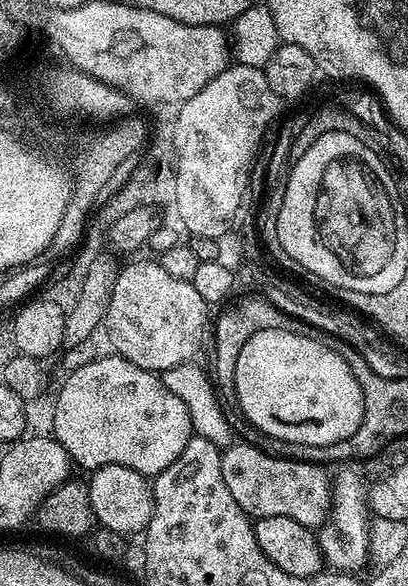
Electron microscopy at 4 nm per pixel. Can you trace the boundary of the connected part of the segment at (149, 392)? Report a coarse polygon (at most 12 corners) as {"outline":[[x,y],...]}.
{"outline":[[100,354],[50,432],[77,469],[154,478],[194,435],[157,373]]}

